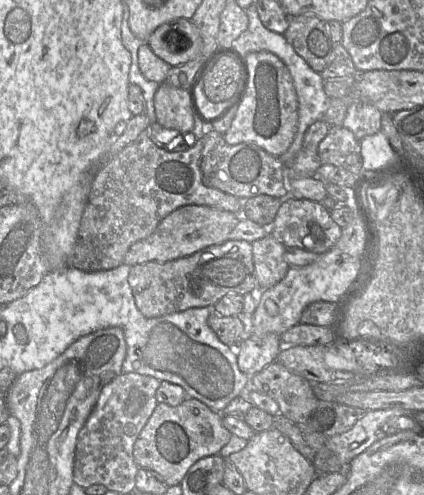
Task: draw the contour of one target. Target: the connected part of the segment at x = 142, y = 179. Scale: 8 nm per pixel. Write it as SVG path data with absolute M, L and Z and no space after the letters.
M146 129L102 166L92 181L69 265L85 272L105 271L122 265L134 243L150 236L164 217L185 205L203 205L241 214L244 199L203 184L200 168L202 149L203 140L197 139L192 147L184 151L167 151L149 137Z

